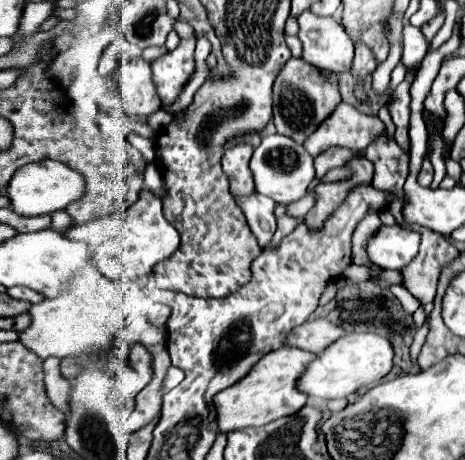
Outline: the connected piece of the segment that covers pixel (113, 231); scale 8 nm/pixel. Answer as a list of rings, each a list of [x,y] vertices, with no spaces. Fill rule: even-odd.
[[[148,188],[142,190],[140,200],[132,204],[126,212],[114,212],[112,216],[98,218],[88,224],[74,224],[66,232],[66,236],[88,244],[94,264],[106,278],[122,280],[134,280],[152,274],[154,266],[170,258],[180,246],[178,230],[164,218],[162,202]]]

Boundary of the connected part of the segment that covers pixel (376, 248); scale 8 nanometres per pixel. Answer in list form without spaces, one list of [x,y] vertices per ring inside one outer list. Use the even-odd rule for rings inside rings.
[[[382,226],[368,242],[368,256],[374,264],[386,270],[406,268],[418,254],[420,234],[400,230],[400,226]]]

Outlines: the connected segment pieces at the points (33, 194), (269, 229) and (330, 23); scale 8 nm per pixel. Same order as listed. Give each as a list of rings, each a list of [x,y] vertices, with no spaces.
[[[42,160],[28,164],[20,168],[10,186],[8,186],[8,198],[12,202],[12,210],[20,216],[42,216],[42,214],[52,214],[58,210],[64,210],[68,204],[80,200],[86,192],[86,182],[84,176],[72,168],[68,168],[62,162],[56,160]]]
[[[252,192],[248,196],[236,196],[236,204],[242,208],[260,248],[268,246],[268,242],[272,240],[272,232],[276,230],[276,218],[272,214],[276,204],[272,202],[272,198]]]
[[[304,10],[298,18],[298,24],[298,36],[304,44],[302,58],[308,64],[332,74],[350,72],[354,60],[354,44],[336,20]]]

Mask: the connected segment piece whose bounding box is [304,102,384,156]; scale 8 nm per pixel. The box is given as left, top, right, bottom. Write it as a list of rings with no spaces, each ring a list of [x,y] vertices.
[[[340,102],[332,116],[326,118],[304,142],[310,156],[318,156],[324,150],[338,146],[348,150],[366,150],[384,132],[384,122],[378,116],[358,112],[354,106]]]

